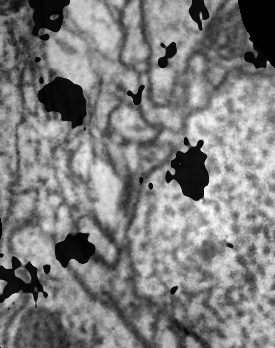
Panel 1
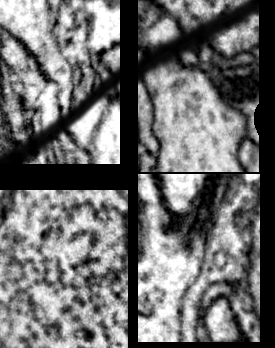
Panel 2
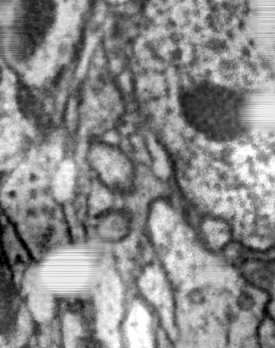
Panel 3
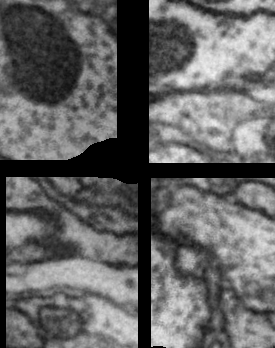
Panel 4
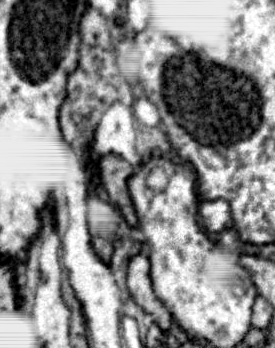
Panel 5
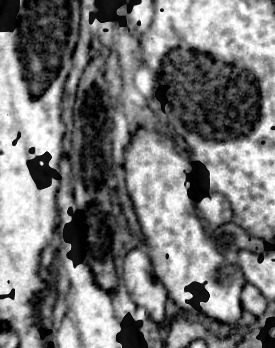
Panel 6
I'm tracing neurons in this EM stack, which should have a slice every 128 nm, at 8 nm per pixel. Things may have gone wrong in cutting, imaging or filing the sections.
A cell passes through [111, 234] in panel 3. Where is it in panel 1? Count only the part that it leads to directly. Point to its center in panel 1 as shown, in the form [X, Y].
[128, 119]

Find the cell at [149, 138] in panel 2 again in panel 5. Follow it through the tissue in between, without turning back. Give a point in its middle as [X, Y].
[140, 286]

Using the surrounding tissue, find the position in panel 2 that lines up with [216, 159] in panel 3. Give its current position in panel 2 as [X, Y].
[212, 3]

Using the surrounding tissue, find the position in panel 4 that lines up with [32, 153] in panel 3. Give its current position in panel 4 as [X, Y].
[274, 56]

